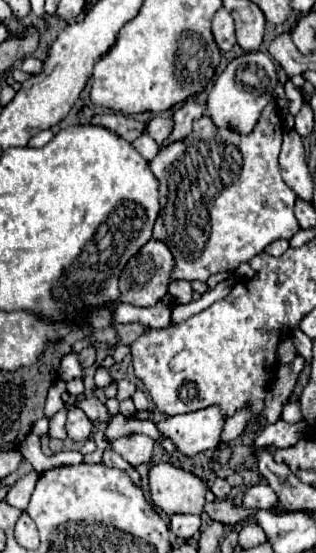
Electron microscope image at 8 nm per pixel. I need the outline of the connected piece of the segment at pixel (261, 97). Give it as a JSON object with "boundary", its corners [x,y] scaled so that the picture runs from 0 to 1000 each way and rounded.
{"boundary":[[[807,92],[807,96],[775,96],[750,107],[737,107],[712,128],[693,136],[680,146],[661,175],[655,175],[655,201],[661,212],[687,230],[718,230],[744,233],[763,244],[788,244],[801,230],[813,226],[813,215],[839,190],[864,179],[864,165],[877,154],[877,128],[851,99]]]}

